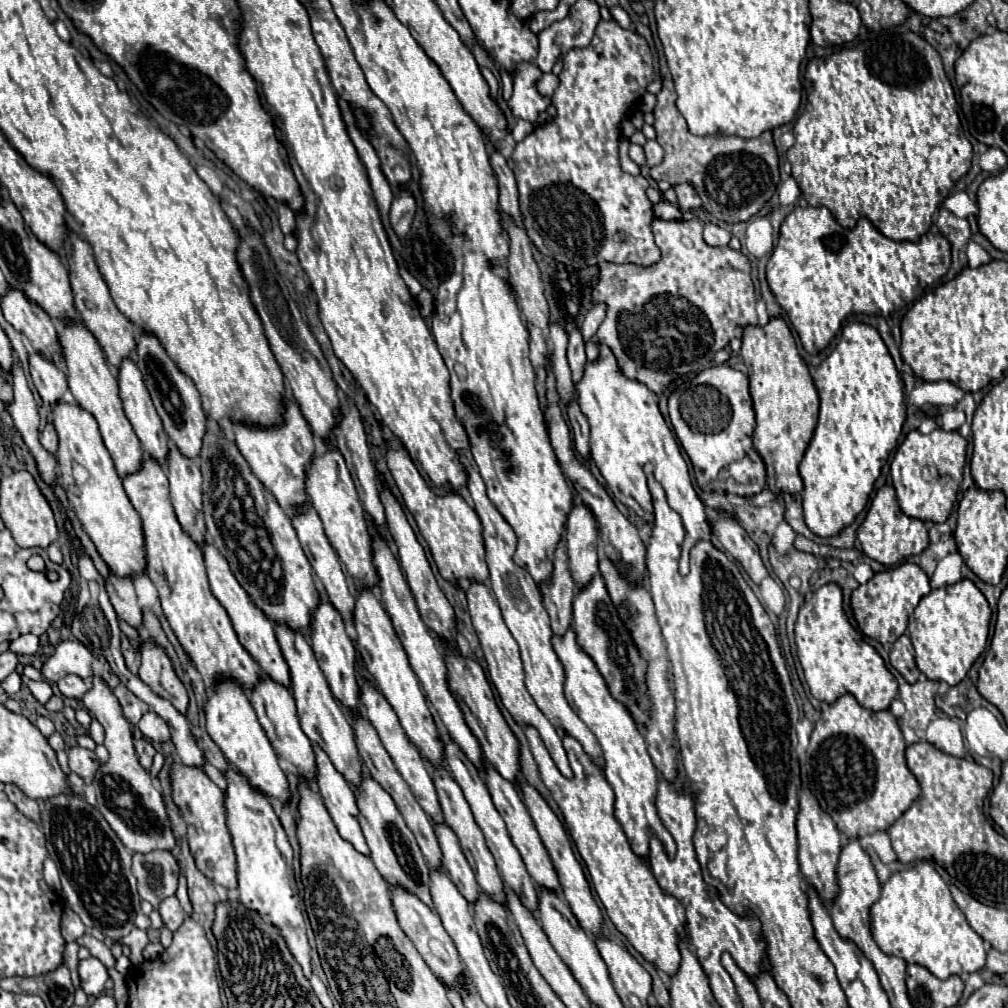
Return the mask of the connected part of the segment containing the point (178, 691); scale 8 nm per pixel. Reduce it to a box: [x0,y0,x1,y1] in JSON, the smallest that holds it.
[139,640,189,714]

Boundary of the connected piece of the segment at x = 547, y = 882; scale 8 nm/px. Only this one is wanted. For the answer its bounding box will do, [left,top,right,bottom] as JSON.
[485,762,559,892]

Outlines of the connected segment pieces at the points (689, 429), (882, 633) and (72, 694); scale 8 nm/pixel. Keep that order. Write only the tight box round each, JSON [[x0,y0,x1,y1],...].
[[669,364,765,498],[851,562,931,644],[57,676,87,698]]

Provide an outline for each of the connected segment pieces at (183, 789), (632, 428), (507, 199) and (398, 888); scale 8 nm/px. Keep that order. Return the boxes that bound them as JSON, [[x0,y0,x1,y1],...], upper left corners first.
[[169,764,237,888],[577,344,711,576],[489,146,523,226],[389,884,465,986]]

